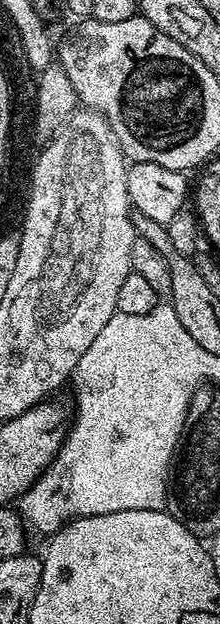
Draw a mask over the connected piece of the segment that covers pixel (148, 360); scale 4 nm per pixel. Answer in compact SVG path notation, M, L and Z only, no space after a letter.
M160 304L156 308L152 308L152 312L144 312L144 316L114 313L112 320L108 320L108 324L104 324L104 328L100 328L100 336L96 336L96 340L92 340L88 352L84 352L84 356L80 356L80 364L76 364L74 369L72 375L72 386L74 382L72 425L69 427L66 439L62 442L62 447L58 450L58 455L50 461L50 465L46 467L44 473L22 493L20 513L22 521L26 523L27 527L33 533L35 530L38 534L49 536L56 533L57 530L61 530L67 522L75 518L100 516L112 512L128 512L129 510L163 509L168 502L168 483L172 478L172 463L174 451L178 448L178 437L182 431L182 425L186 423L186 413L190 407L192 396L204 382L202 361L204 361L204 355L200 344L196 344L196 340L192 340L192 336L188 336L188 332L184 332L184 324L180 324L180 316L176 316L173 306Z

